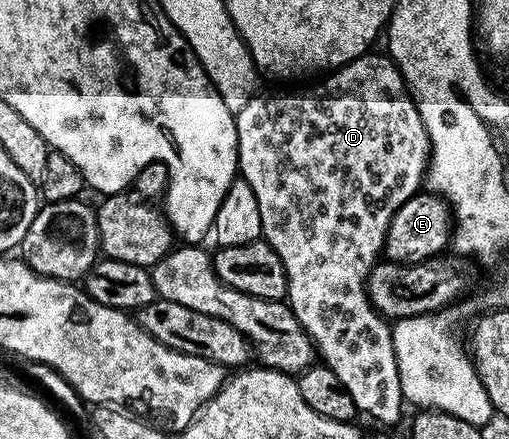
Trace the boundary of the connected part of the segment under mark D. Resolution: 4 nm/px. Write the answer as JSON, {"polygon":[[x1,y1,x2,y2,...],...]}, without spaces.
{"polygon":[[388,54,360,55,355,61,338,67,336,71,326,74,314,87,305,87,302,91,277,91,274,95,254,94,243,109,236,112,237,120,237,165,240,178,251,185,255,192,255,201,259,201,259,221,264,241,279,255,287,276,287,302,299,325,313,338,313,345,320,362,343,381,347,393,351,393,351,401,355,401,358,412,362,416,370,415,381,423,397,423,401,419,401,386,399,385,399,369,395,361,395,345,393,344,393,328,385,316,373,308,369,295,365,291,365,283,369,280,371,269,382,258,385,238,389,232,391,219,405,201,418,194,425,183,425,168,429,165,429,138,423,125,423,117,419,117,419,109,409,95,405,86,405,78,401,70]]}

